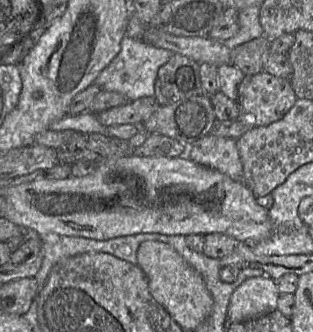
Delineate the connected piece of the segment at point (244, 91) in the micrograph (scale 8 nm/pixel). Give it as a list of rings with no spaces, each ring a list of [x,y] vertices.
[[[267,72],[245,75],[238,87],[239,119],[248,128],[282,119],[297,101],[289,80]]]

